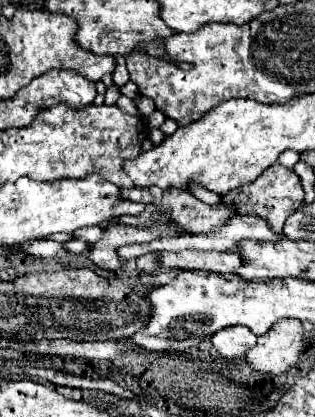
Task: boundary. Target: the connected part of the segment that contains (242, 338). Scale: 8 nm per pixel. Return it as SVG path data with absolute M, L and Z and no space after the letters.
M231 326L211 336L213 346L223 358L243 358L253 346L253 334L247 326Z

